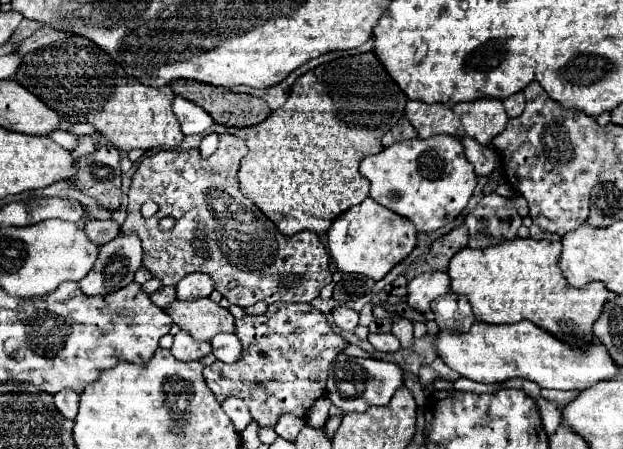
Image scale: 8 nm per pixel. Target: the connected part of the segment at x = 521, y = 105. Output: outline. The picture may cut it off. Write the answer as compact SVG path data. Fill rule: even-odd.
M515 93L515 95L507 97L507 99L503 99L503 107L505 107L505 111L507 111L507 115L511 119L519 117L523 113L523 109L525 109L525 97L523 97L523 93Z

